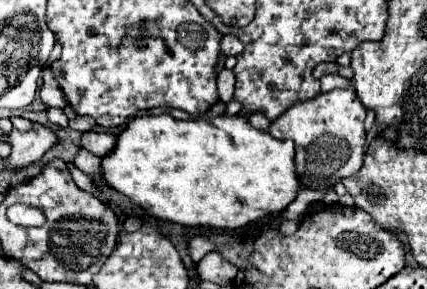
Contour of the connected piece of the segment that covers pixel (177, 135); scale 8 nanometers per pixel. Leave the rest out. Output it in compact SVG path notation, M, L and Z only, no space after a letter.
M161 114L161 116L137 116L133 118L127 128L123 130L123 134L117 138L117 146L115 150L105 156L101 160L103 164L103 174L109 182L109 186L125 196L129 196L137 206L141 206L143 210L147 210L149 214L181 224L181 226L203 226L203 228L217 228L217 230L237 230L243 228L267 214L279 214L283 212L295 198L299 192L299 180L297 180L297 172L295 172L295 148L293 148L293 140L277 140L273 138L269 132L261 132L257 128L251 126L251 122L243 116L217 116L211 118L211 122L207 120L175 120L169 114Z

